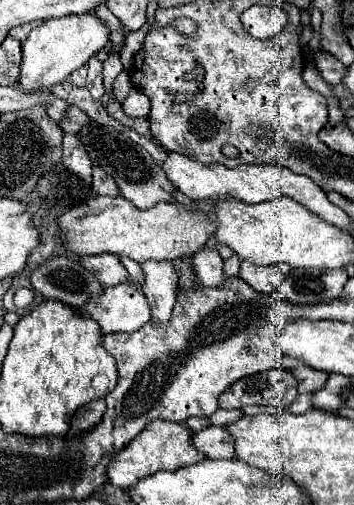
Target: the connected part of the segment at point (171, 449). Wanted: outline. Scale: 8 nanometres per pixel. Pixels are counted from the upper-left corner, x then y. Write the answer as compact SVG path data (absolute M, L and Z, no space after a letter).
M167 420L149 422L143 428L143 432L139 432L127 444L127 448L123 448L117 454L115 462L107 470L109 482L119 488L129 488L135 482L139 482L141 478L151 476L159 470L179 470L183 466L197 464L197 462L205 460L203 454L199 454L199 450L195 450L195 446L191 446L191 438L193 438L193 432L185 426L185 422L167 422Z

